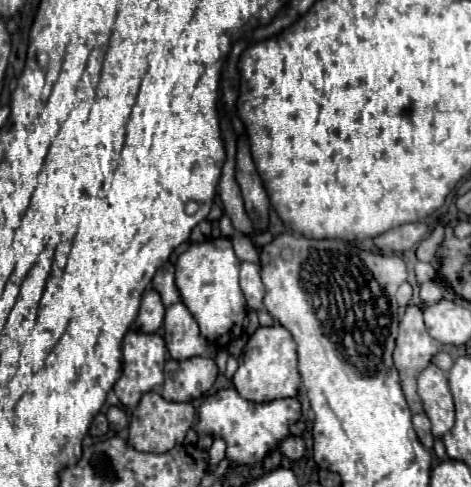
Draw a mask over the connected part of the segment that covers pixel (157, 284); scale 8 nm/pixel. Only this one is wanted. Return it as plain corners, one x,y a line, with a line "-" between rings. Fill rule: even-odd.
166,262
166,264
156,272
152,284
154,284
154,288
160,292
164,306
172,306
172,304
180,302
180,292
178,292
176,282
174,282
174,266
172,266
170,262

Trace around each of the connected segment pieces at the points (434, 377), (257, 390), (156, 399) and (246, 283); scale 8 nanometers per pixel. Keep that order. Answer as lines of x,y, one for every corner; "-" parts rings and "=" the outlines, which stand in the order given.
430,364
418,376
418,394
424,404
424,412
432,422
432,434
444,436
454,426
454,402
448,390
446,372
=
282,324
260,326
248,338
244,352
240,356
240,366
238,366
232,382
234,382
234,388
240,392
240,396
254,400
254,402
296,396
298,386
300,386
300,372
298,372
296,342
294,342
292,334
=
146,392
130,420
130,444
140,452
168,452
172,446
184,442
188,428
194,424
194,416
196,410
192,404
168,402
156,392
=
242,262
240,266
240,288
246,296
246,302
252,310
262,310
262,300
266,294
266,288
260,278
260,266
254,262

